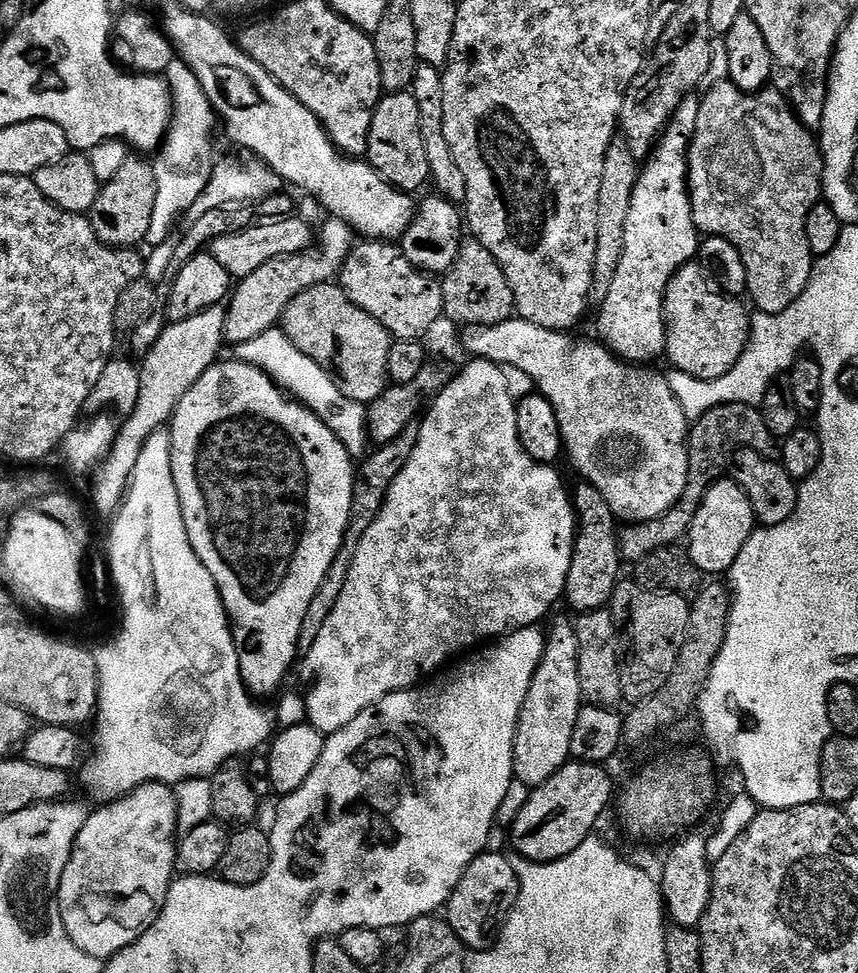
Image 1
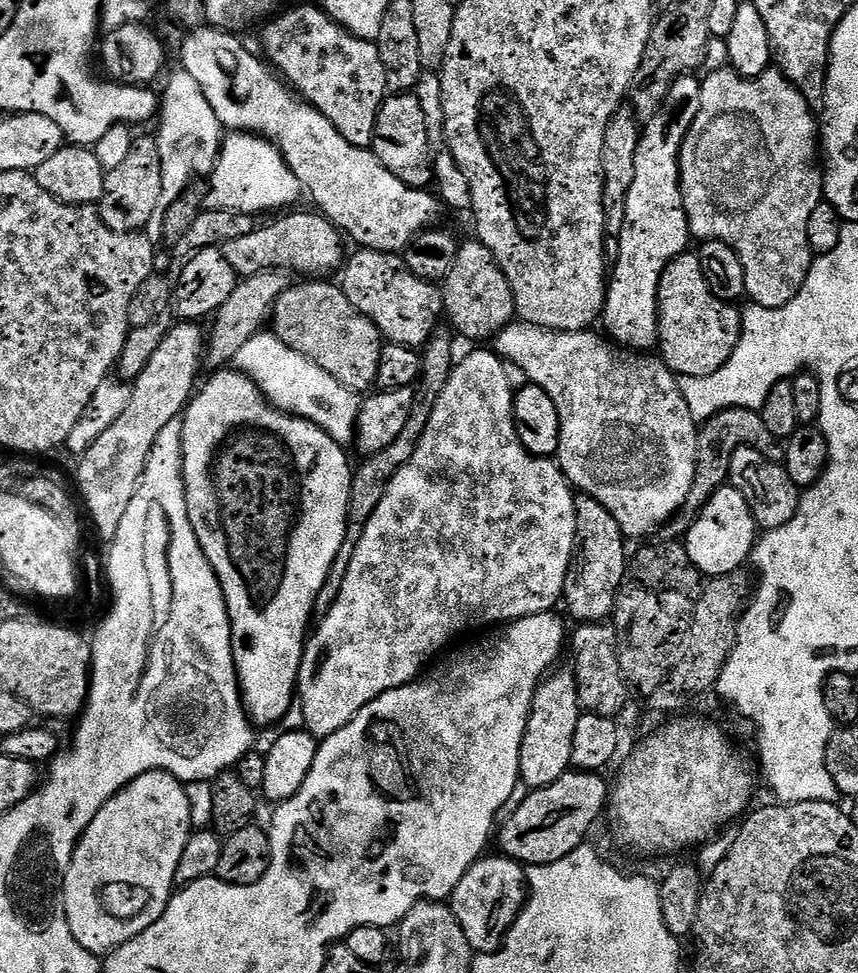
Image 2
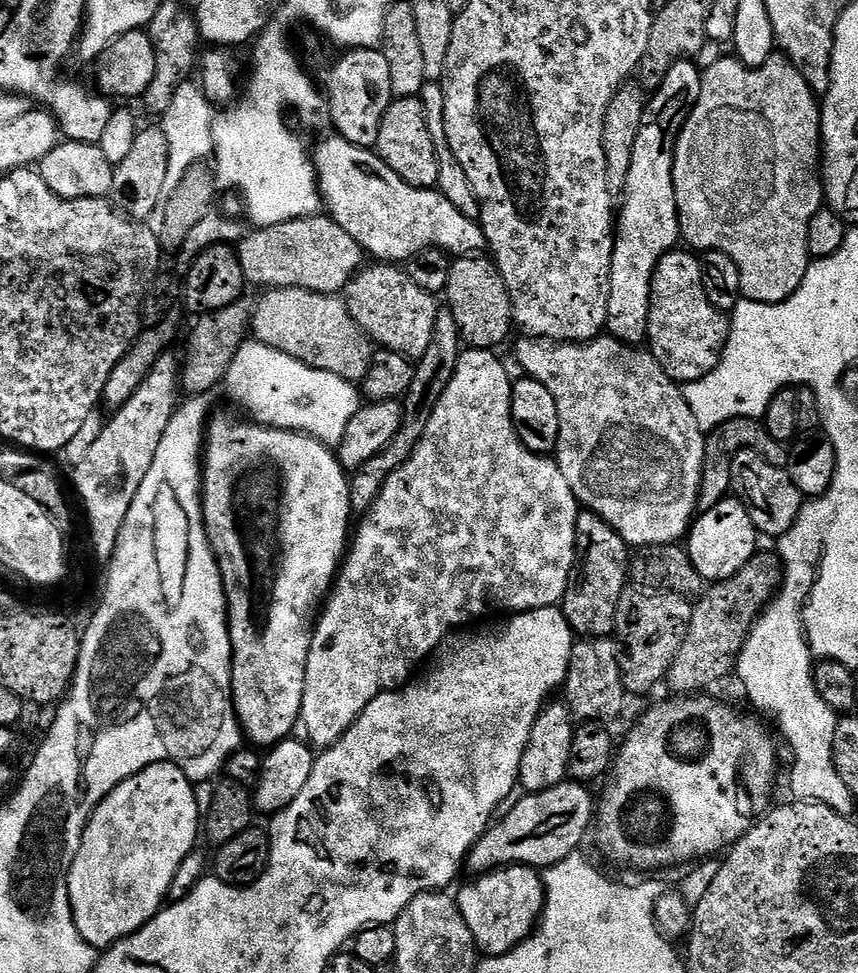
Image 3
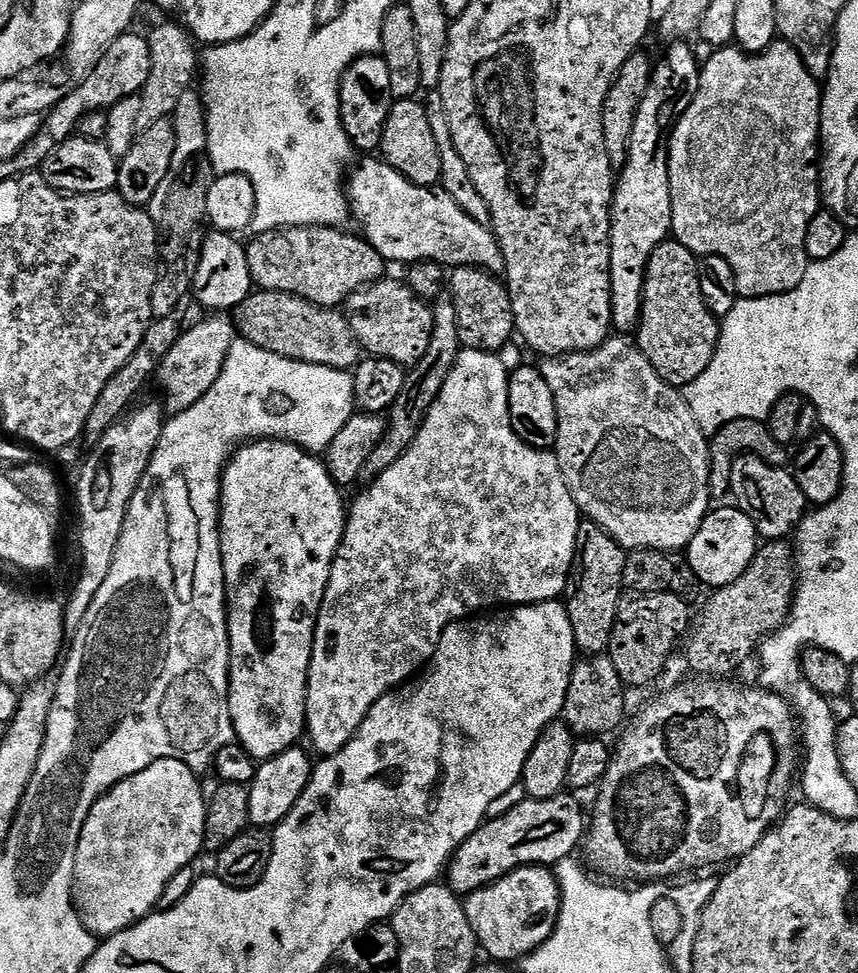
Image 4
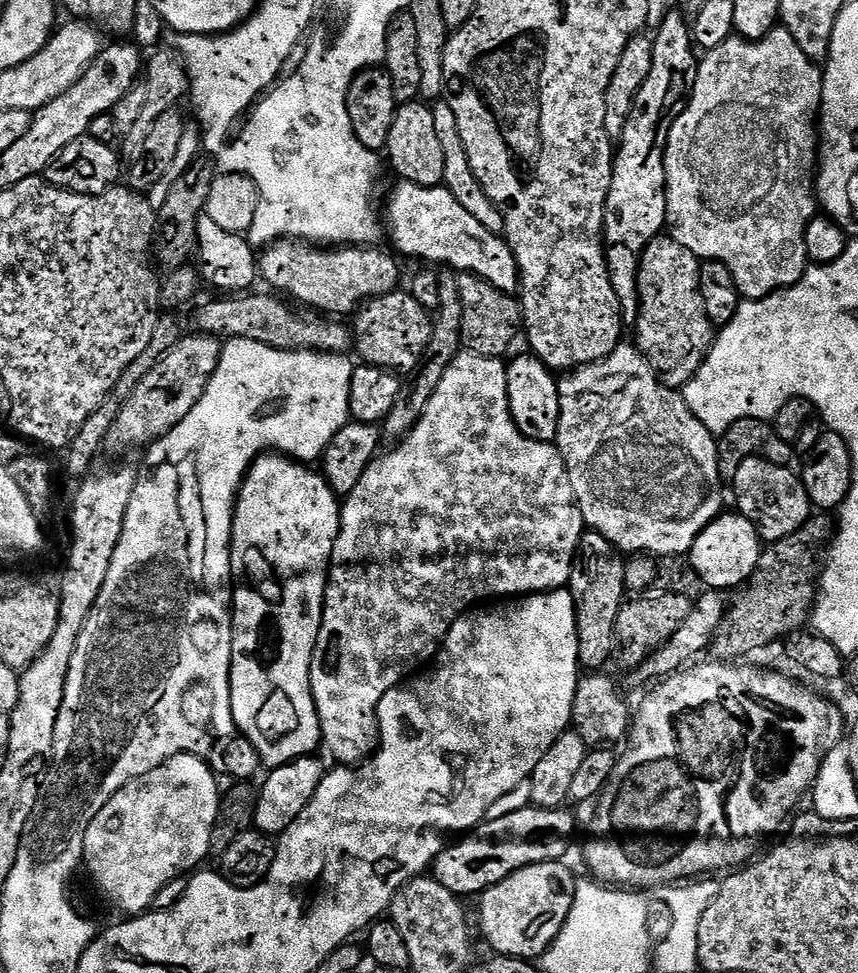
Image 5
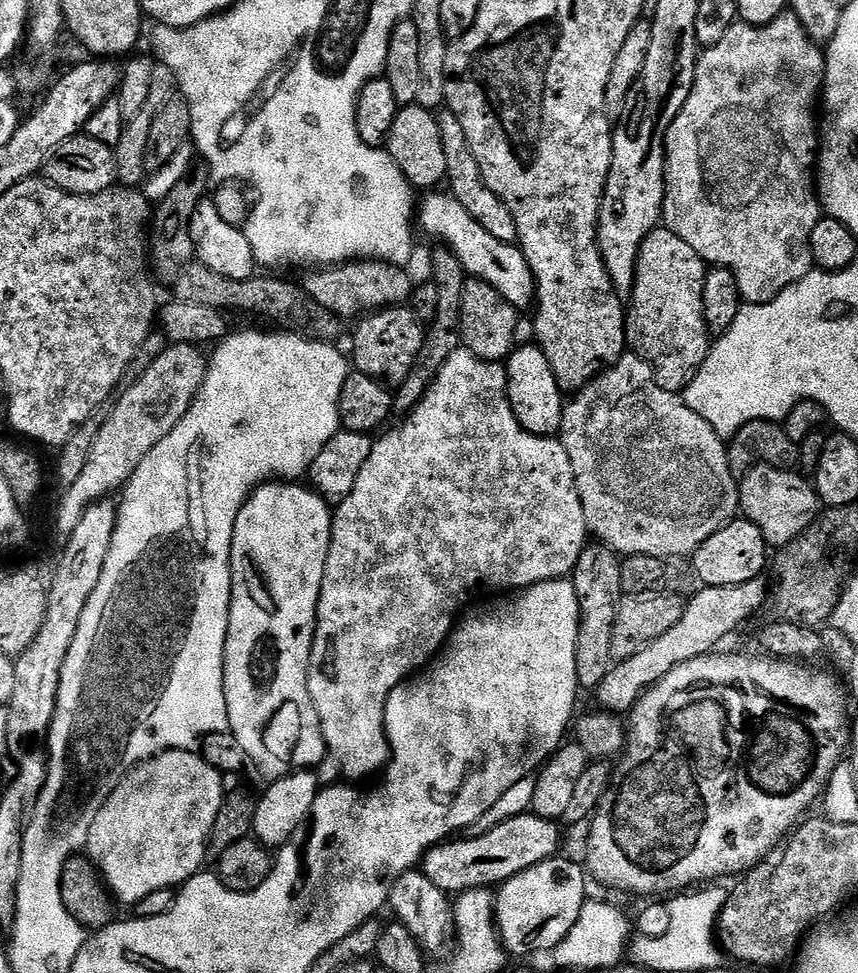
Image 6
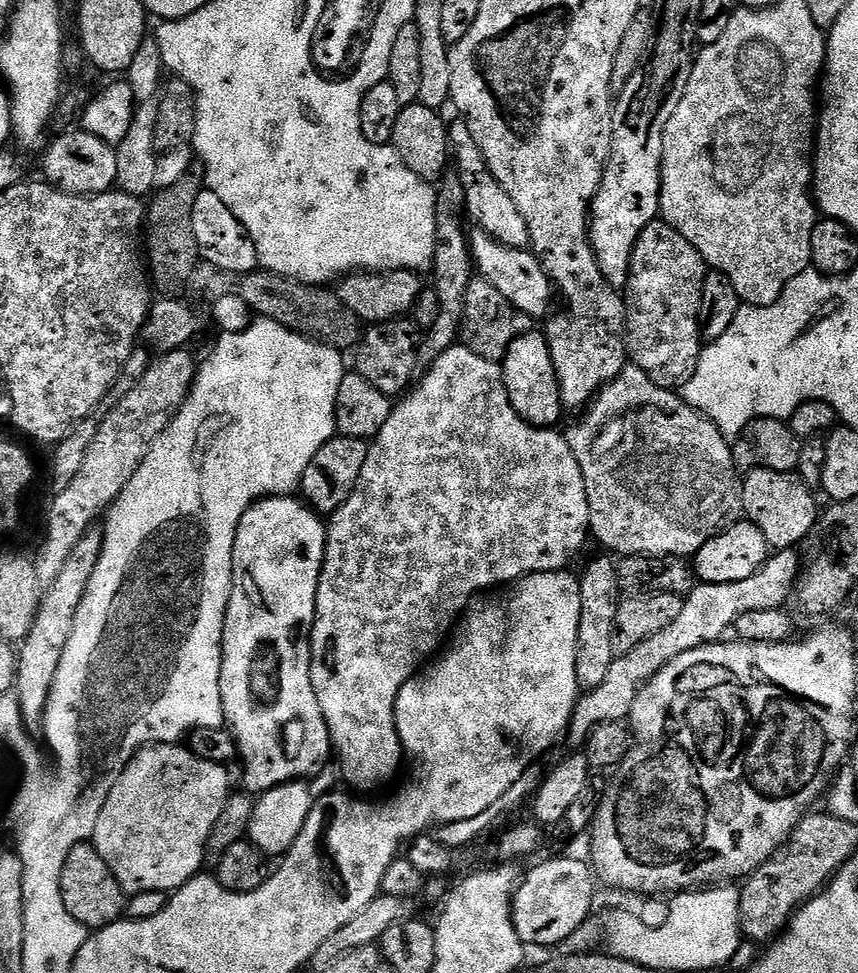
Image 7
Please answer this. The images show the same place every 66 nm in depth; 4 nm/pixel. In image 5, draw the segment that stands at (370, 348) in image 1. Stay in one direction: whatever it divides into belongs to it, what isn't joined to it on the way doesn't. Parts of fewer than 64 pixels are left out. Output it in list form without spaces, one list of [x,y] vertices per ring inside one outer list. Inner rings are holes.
[[[232,294],[227,298],[220,298],[224,300],[212,300],[209,304],[204,304],[200,309],[196,312],[196,317],[193,318],[192,324],[197,333],[206,335],[206,336],[214,336],[217,338],[227,338],[228,340],[249,340],[250,342],[262,342],[266,346],[270,346],[271,348],[281,348],[282,350],[290,350],[291,352],[335,352],[337,354],[344,354],[349,351],[350,348],[350,332],[343,328],[341,321],[336,318],[329,318],[324,314],[317,314],[312,310],[297,310],[291,303],[285,302],[279,295],[276,294],[268,294],[272,296],[252,296],[253,294]]]

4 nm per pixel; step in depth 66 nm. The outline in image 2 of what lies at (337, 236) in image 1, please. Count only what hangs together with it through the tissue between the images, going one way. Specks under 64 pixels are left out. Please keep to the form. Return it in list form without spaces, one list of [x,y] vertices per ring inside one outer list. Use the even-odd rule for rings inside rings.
[[[263,272],[262,274],[254,274],[253,276],[245,276],[237,283],[234,294],[230,294],[228,301],[219,308],[216,315],[211,317],[210,325],[206,332],[206,364],[212,370],[224,370],[235,361],[238,350],[242,350],[242,346],[246,346],[246,342],[250,342],[250,338],[254,338],[269,323],[272,309],[276,307],[278,298],[282,293],[290,287],[290,280],[283,272]]]

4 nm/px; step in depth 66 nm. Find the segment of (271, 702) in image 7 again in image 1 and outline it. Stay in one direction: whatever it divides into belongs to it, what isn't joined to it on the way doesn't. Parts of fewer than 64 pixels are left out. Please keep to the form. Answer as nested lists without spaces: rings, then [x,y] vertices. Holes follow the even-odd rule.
[[[235,358],[225,359],[223,362],[217,362],[211,368],[206,370],[206,374],[202,374],[202,378],[198,378],[198,382],[194,382],[194,386],[190,386],[190,394],[186,394],[186,398],[182,398],[182,402],[178,402],[176,412],[170,421],[170,431],[172,433],[172,449],[170,450],[170,470],[174,476],[174,486],[178,490],[178,502],[182,506],[182,518],[186,522],[186,534],[190,538],[190,546],[194,546],[194,554],[198,554],[198,558],[202,562],[202,566],[206,566],[206,570],[210,570],[210,574],[214,578],[214,582],[220,591],[220,597],[224,603],[224,608],[228,611],[228,623],[232,625],[232,637],[236,643],[238,650],[238,662],[240,663],[240,673],[244,679],[244,684],[253,697],[268,696],[271,692],[276,692],[280,688],[280,683],[288,676],[288,671],[293,668],[298,660],[300,647],[298,646],[298,638],[302,634],[302,622],[306,619],[306,609],[310,606],[310,601],[314,598],[314,594],[318,594],[318,590],[322,586],[322,582],[327,580],[328,571],[334,562],[334,558],[338,554],[338,550],[342,546],[344,536],[348,532],[348,519],[350,518],[350,502],[352,501],[352,487],[356,481],[356,473],[354,471],[354,458],[346,450],[346,446],[342,446],[342,442],[338,442],[338,438],[330,430],[330,426],[326,426],[318,419],[309,408],[305,408],[298,400],[293,400],[283,388],[279,387],[276,381],[261,370],[255,368],[252,364],[244,364]]]

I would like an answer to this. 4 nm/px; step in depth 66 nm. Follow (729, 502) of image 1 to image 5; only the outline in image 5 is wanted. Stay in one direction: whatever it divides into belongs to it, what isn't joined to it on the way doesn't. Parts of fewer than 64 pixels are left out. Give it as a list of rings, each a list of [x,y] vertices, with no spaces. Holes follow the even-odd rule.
[[[728,510],[716,517],[694,542],[690,559],[694,570],[698,570],[698,578],[712,590],[739,589],[747,584],[758,566],[758,558],[762,551],[762,541],[756,524],[750,522],[739,511]]]

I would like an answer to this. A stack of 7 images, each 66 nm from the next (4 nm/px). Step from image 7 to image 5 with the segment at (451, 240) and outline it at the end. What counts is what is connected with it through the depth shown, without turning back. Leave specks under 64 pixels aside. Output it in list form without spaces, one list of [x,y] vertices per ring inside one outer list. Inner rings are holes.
[[[452,270],[440,272],[440,305],[434,313],[430,342],[426,342],[426,350],[422,354],[418,366],[403,377],[394,407],[390,409],[390,414],[386,414],[382,425],[382,440],[385,445],[399,444],[401,440],[408,437],[410,430],[414,430],[414,426],[418,426],[418,418],[422,418],[426,406],[430,406],[430,398],[434,398],[434,390],[438,390],[438,382],[442,382],[442,374],[446,374],[450,362],[454,362],[454,358],[462,351],[460,342],[462,298],[458,298],[456,277],[457,273]]]

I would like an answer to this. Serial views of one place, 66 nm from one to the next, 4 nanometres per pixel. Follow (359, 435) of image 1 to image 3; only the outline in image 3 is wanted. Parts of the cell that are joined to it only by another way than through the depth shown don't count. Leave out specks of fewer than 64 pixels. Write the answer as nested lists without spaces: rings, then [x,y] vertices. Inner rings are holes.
[[[246,342],[234,354],[234,362],[230,362],[230,370],[224,377],[223,387],[237,400],[244,404],[248,412],[252,412],[251,419],[257,424],[270,428],[285,428],[291,432],[304,432],[308,436],[320,440],[329,448],[335,450],[340,447],[342,434],[346,434],[346,426],[350,418],[362,406],[362,396],[357,385],[346,378],[338,378],[338,374],[330,374],[326,370],[314,370],[298,358],[290,358],[290,354],[282,354],[265,344]]]

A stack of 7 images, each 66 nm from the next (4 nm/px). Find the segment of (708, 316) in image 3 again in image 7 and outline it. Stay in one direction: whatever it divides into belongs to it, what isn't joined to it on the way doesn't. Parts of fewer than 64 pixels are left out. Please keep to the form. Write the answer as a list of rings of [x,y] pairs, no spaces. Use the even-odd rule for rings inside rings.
[[[657,218],[646,226],[646,230],[642,230],[630,258],[628,287],[622,292],[626,309],[626,356],[663,388],[683,389],[700,360],[700,303],[705,275],[706,265],[698,250],[694,250],[694,246],[690,246],[690,242],[686,242],[686,238],[682,238],[682,234],[664,223],[663,219]]]

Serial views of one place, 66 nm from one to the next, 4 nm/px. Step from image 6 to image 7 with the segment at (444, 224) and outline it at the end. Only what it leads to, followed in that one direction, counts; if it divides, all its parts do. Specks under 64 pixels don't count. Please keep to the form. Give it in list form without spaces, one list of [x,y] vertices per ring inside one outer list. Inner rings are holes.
[[[476,230],[471,233],[472,263],[479,279],[490,282],[490,286],[502,293],[502,298],[510,302],[515,311],[532,315],[535,318],[549,315],[548,307],[552,304],[554,285],[550,277],[544,273],[544,267],[531,251],[522,248],[507,248],[498,243],[494,237]]]

